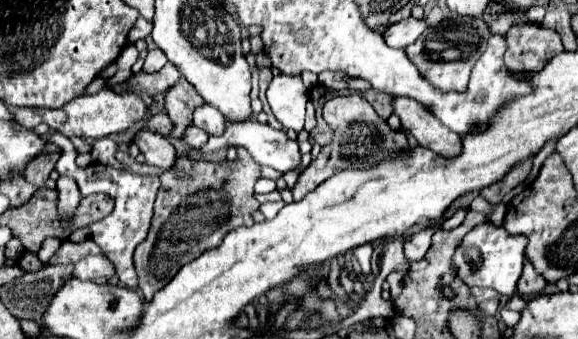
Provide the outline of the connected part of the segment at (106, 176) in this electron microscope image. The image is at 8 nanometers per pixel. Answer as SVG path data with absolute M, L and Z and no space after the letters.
M75 148L61 150L61 158L55 164L55 170L59 176L69 176L77 182L81 196L89 194L107 194L115 200L115 208L109 216L103 220L97 220L97 224L89 224L87 228L91 230L91 238L95 244L101 248L101 252L115 264L115 272L119 276L119 282L127 288L137 288L137 272L133 272L133 252L137 244L143 242L143 238L149 232L151 216L153 216L153 202L159 192L159 178L145 178L145 176L135 176L131 172L123 172L111 166L105 166L101 162L91 162L85 168L79 168L75 164Z

